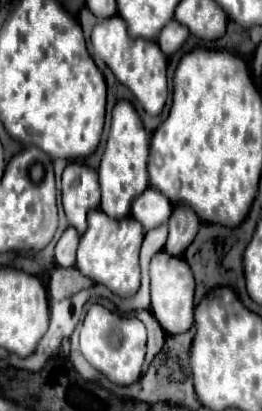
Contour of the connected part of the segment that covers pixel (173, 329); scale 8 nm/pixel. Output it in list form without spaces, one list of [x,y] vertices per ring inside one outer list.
[[[159,251],[151,259],[151,313],[167,335],[179,335],[191,329],[195,309],[195,279],[185,259]]]

